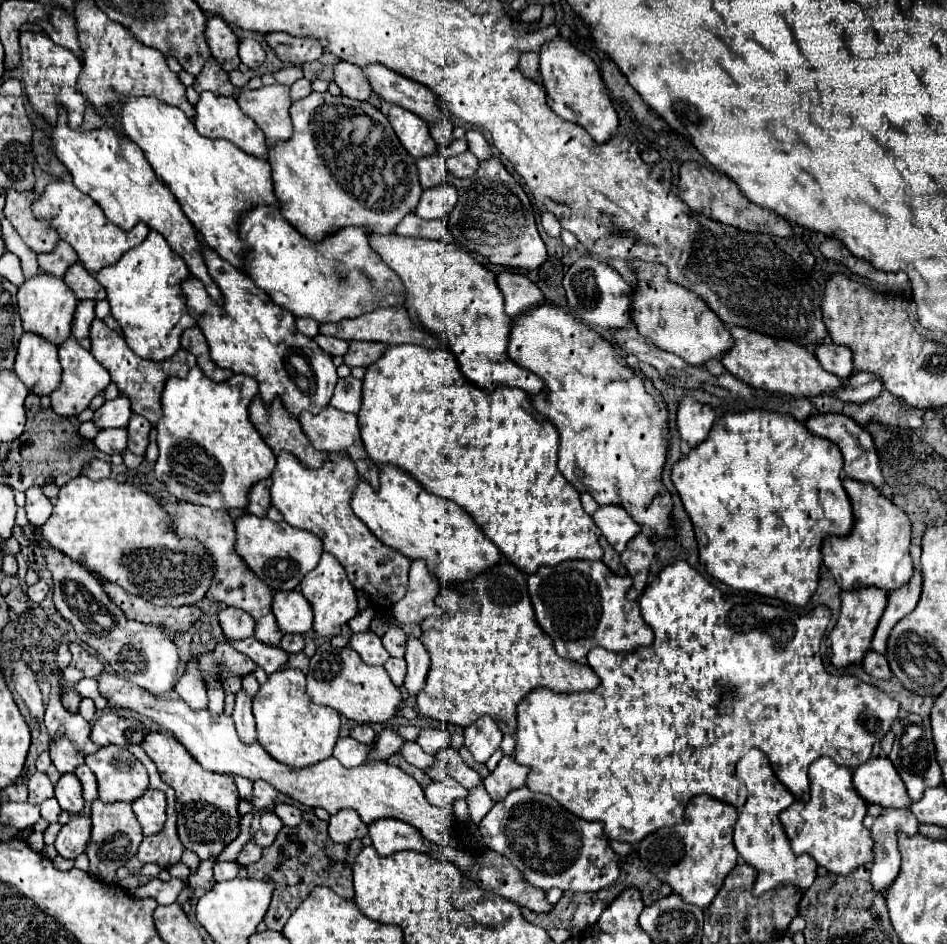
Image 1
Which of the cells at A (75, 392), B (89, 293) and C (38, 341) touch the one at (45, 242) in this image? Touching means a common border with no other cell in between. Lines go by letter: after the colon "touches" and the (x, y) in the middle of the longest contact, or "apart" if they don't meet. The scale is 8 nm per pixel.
A: apart
B: apart
C: apart

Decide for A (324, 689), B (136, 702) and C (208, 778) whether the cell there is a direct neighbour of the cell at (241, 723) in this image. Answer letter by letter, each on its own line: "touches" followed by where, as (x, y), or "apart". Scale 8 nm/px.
A: apart
B: touches (238, 732)
C: apart

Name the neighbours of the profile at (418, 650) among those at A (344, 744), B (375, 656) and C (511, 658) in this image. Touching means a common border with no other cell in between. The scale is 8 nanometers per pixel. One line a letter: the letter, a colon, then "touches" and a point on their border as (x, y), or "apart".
A: apart
B: apart
C: touches (429, 663)

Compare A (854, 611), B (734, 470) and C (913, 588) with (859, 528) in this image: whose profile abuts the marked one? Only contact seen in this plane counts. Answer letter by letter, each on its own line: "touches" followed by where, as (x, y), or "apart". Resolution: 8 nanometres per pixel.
A: touches (867, 586)
B: touches (836, 534)
C: touches (903, 583)

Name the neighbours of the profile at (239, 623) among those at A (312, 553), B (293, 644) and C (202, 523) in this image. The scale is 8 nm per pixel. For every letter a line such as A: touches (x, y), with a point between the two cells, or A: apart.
A: apart
B: apart
C: touches (247, 612)

